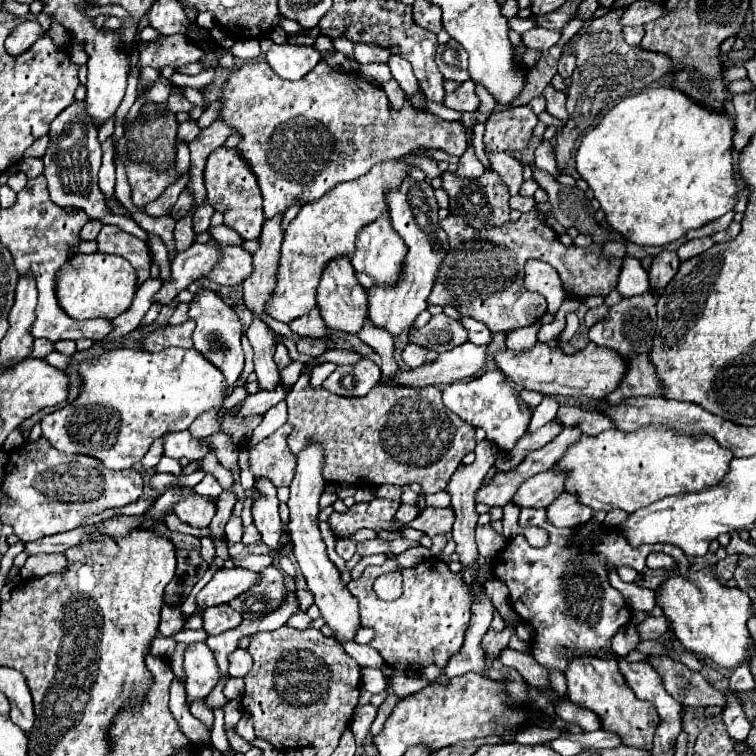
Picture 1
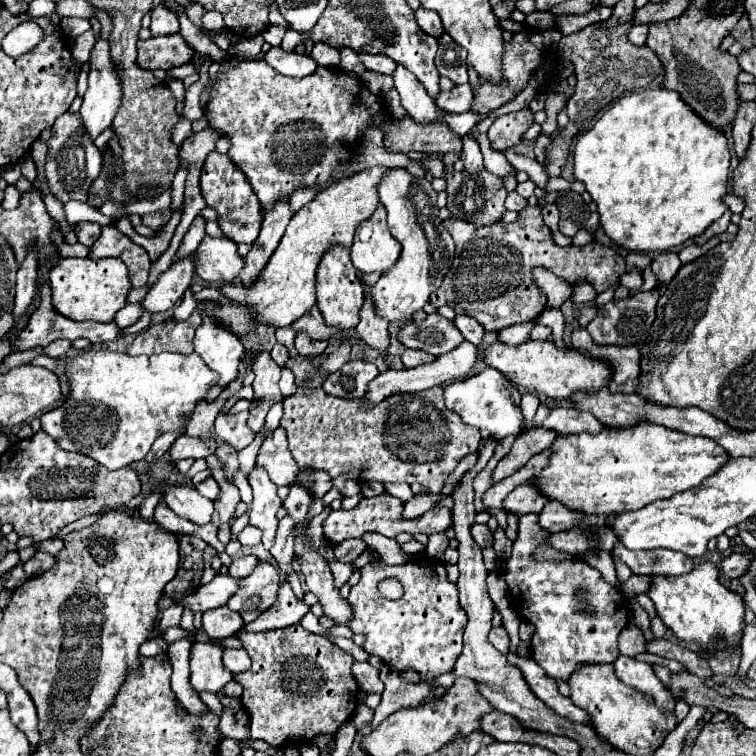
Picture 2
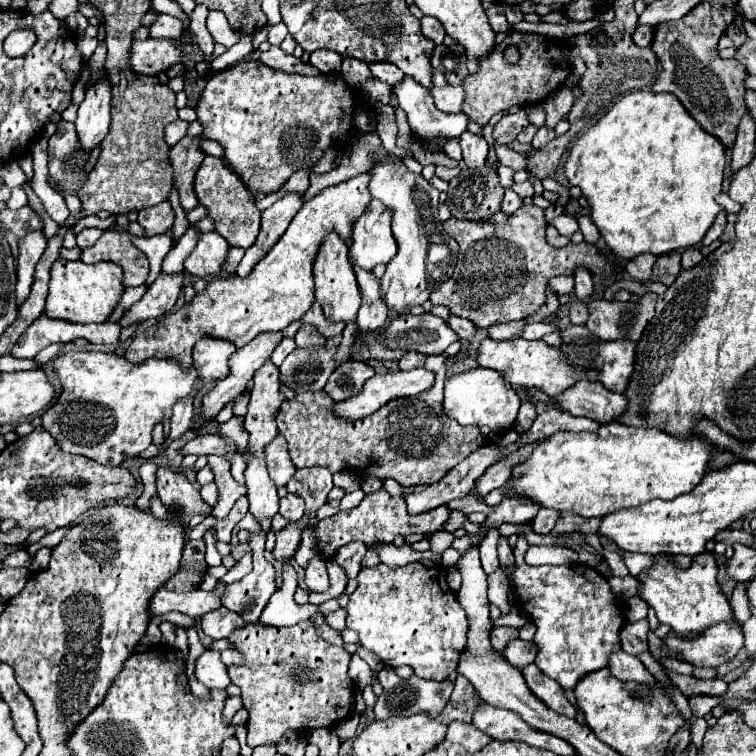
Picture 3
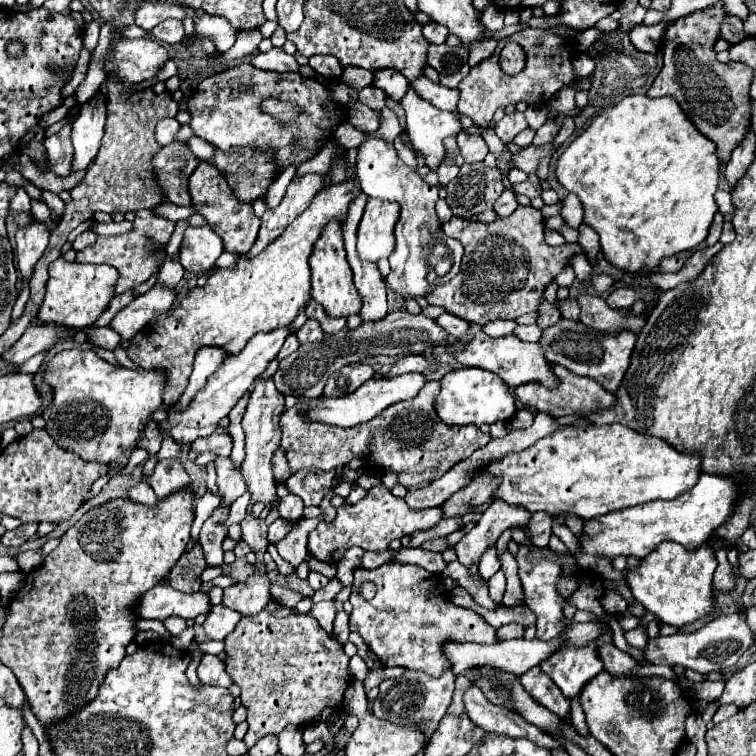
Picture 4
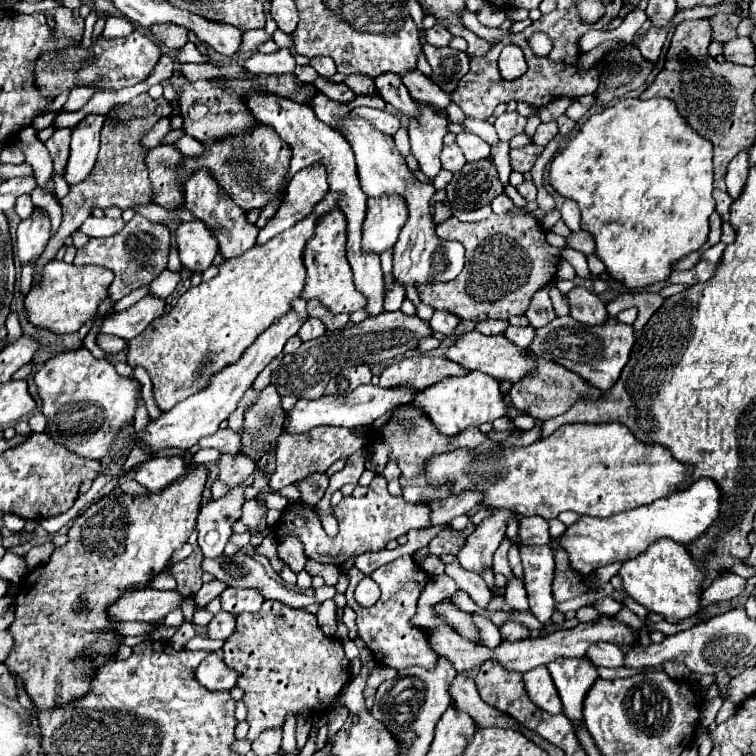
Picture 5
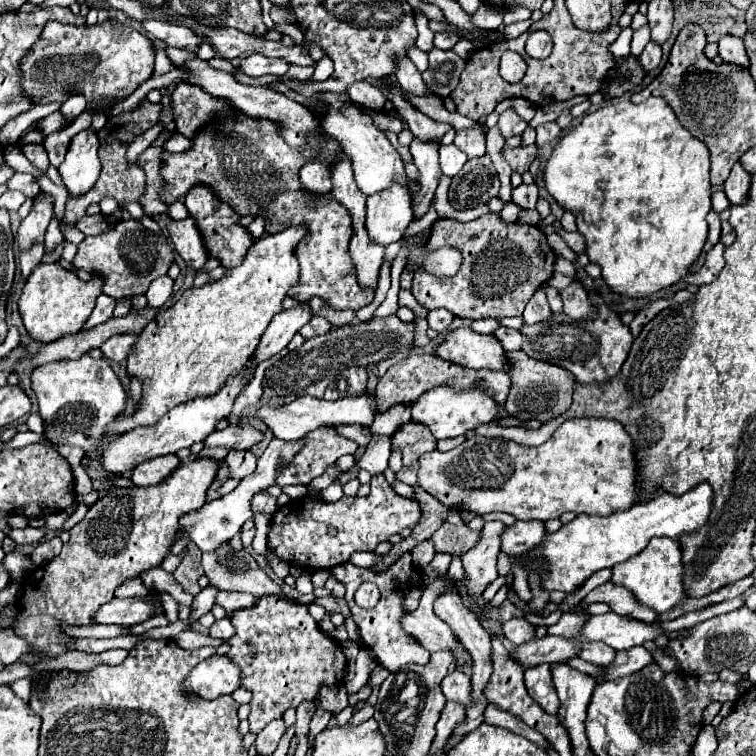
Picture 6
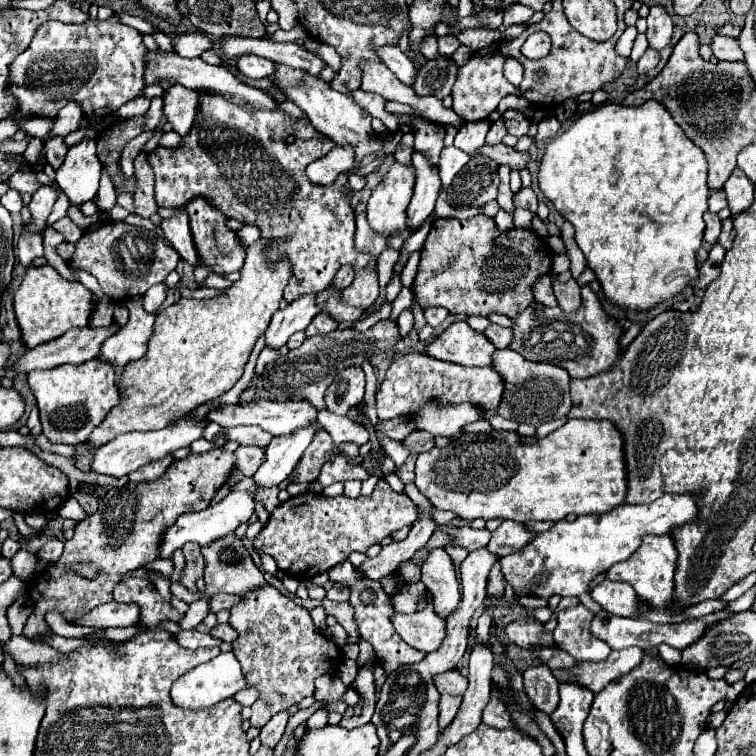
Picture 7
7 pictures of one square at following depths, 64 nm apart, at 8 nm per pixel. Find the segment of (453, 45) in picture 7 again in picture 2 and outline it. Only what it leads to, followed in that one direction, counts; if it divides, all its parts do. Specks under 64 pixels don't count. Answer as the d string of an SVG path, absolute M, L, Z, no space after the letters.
M418 8L416 20L418 20L420 28L422 28L426 34L430 34L430 36L434 36L434 38L440 38L440 36L444 34L444 28L440 26L440 16L438 16L436 12L432 12L432 10L420 10L420 8Z

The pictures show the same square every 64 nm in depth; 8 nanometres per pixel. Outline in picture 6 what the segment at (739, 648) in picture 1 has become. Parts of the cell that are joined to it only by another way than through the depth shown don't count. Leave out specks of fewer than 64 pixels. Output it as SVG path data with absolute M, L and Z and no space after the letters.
M666 536L652 538L640 554L612 568L612 582L632 590L640 604L654 608L658 614L668 612L674 604L688 598L682 588L682 550L678 540Z

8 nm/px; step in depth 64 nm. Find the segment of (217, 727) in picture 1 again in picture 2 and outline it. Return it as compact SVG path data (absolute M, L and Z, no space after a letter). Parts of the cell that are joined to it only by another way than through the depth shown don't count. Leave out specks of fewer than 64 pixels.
M201 692L198 695L210 710L214 710L218 716L222 714L222 704L220 704L220 699L216 694Z

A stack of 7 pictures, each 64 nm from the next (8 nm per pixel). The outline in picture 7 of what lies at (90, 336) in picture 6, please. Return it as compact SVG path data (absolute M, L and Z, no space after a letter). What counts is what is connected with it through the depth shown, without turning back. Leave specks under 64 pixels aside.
M86 326L80 330L68 330L68 334L28 350L12 364L12 370L26 374L32 370L48 370L62 364L84 364L88 360L94 360L100 356L102 342L112 332L116 332L116 328L118 326L112 328Z

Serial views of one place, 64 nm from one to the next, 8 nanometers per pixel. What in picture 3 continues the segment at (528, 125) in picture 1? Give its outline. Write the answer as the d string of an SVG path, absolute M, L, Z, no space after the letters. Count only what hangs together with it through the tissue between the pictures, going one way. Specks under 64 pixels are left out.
M516 110L516 112L510 112L510 114L504 114L504 118L494 126L494 132L492 132L492 138L498 142L498 144L510 144L516 140L516 136L528 126L528 116L524 110Z

